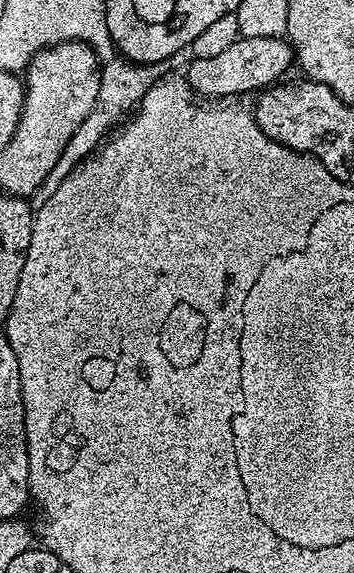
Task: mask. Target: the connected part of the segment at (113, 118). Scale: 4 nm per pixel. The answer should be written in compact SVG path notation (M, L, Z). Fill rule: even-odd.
M113 57L102 64L99 71L101 77L99 97L96 98L95 109L87 115L82 125L79 125L79 129L75 131L74 136L67 143L67 148L63 149L59 161L55 163L55 168L51 169L51 173L44 179L43 185L33 191L33 194L29 197L32 209L36 211L42 208L74 168L100 148L100 145L112 132L111 127L115 124L115 126L118 126L124 120L123 115L125 113L127 115L133 108L136 108L146 93L158 84L156 82L168 73L169 66L171 65L168 60L141 64L132 63L123 57Z

